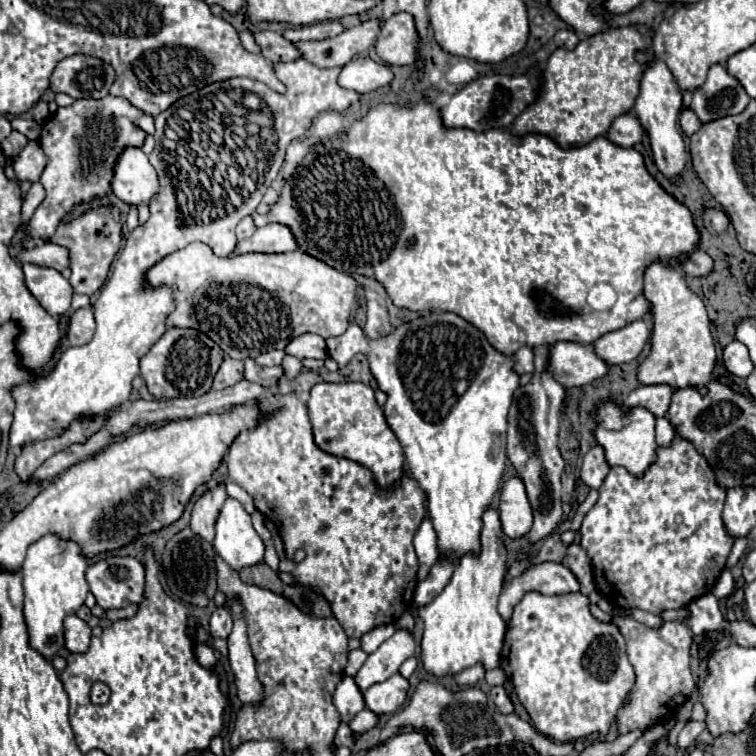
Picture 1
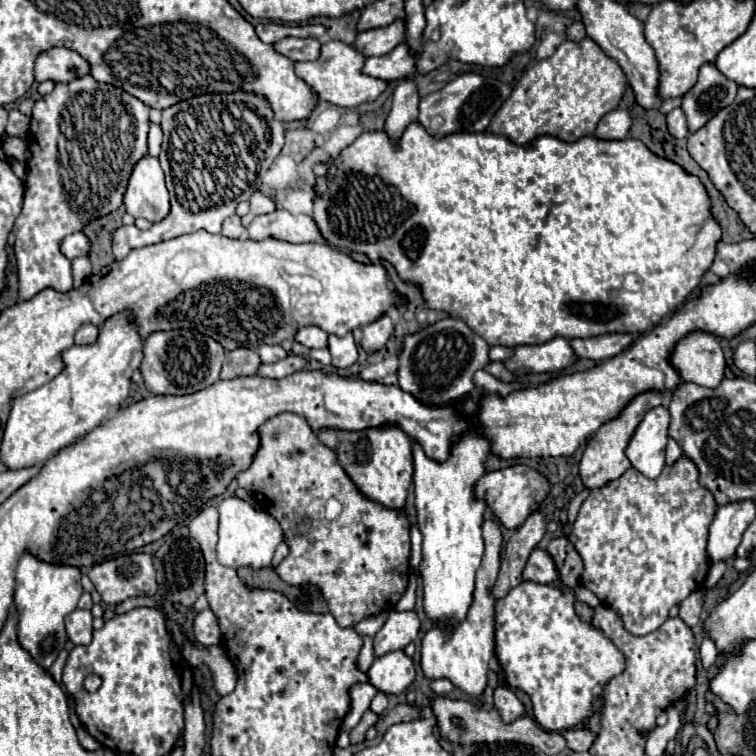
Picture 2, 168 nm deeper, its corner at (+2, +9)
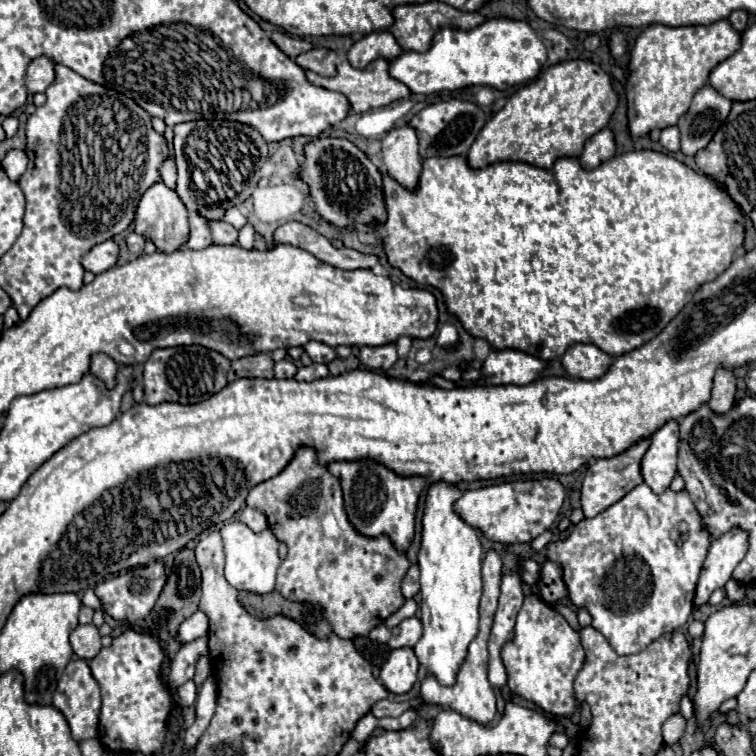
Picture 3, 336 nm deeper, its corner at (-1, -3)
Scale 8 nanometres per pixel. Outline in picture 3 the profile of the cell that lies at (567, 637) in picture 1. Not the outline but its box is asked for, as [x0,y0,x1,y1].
[502,594,584,716]

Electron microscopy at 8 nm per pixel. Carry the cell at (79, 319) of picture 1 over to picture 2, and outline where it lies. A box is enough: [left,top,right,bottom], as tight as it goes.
[75,324,97,344]

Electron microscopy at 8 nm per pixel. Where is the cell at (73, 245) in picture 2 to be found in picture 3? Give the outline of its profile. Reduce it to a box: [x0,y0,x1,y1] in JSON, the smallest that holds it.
[82,240,120,274]

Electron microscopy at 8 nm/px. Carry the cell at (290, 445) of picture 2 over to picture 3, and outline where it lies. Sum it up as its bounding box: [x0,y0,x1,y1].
[246,448,410,638]

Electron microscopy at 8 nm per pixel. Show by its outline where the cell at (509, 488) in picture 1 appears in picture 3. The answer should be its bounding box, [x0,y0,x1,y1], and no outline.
[454,478,564,544]

